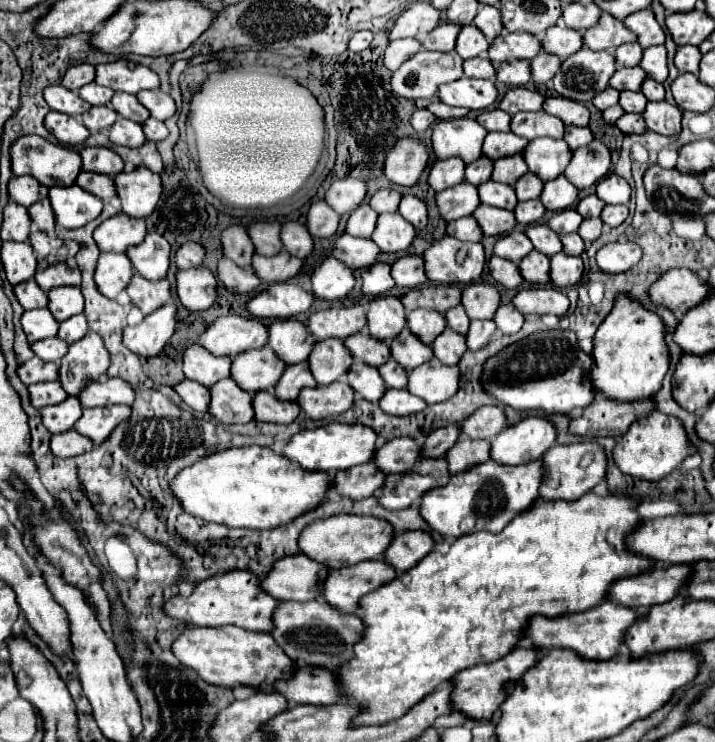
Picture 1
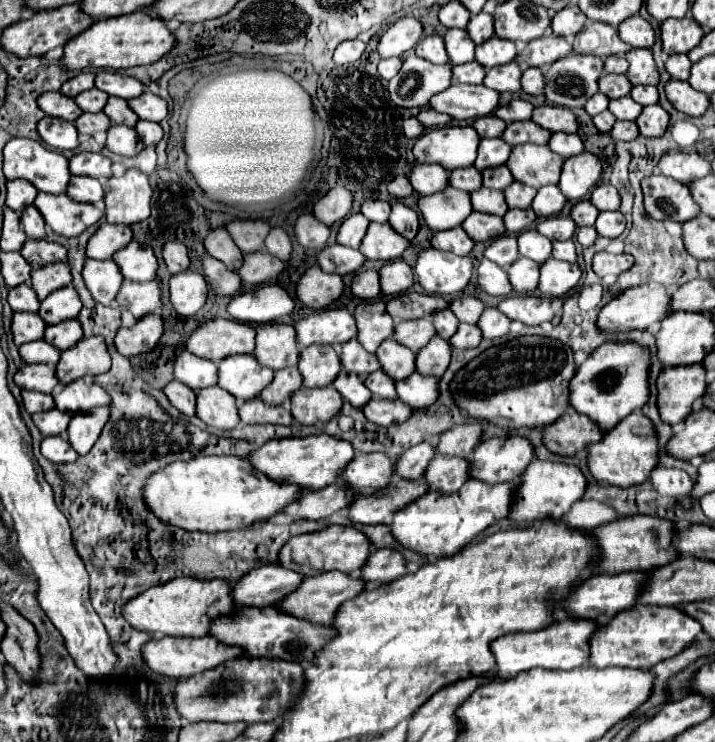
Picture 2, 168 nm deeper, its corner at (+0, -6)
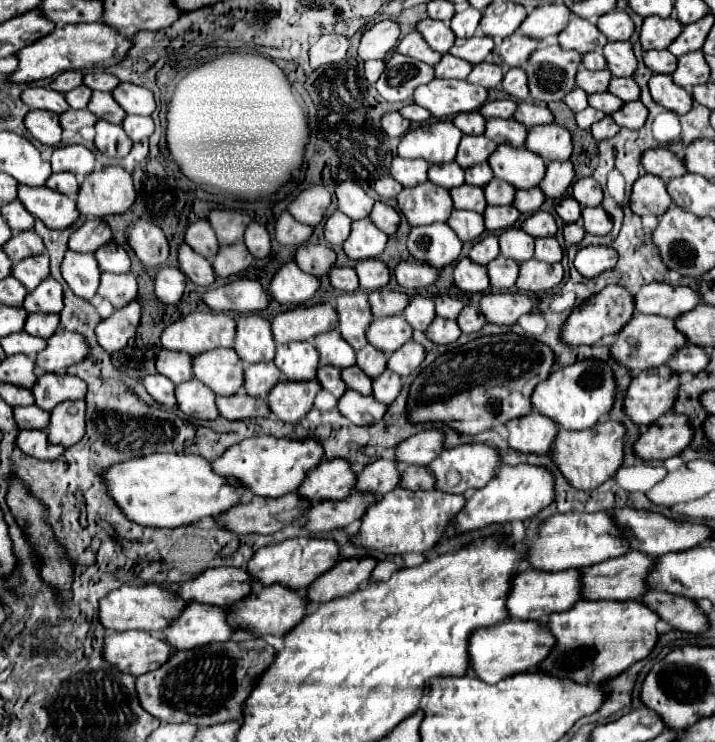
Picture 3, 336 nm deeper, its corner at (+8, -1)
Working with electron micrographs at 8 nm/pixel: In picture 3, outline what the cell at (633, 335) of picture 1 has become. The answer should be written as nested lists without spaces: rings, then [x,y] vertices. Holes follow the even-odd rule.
[[[580,361],[570,367],[558,369],[546,381],[538,383],[532,391],[530,403],[536,413],[552,419],[558,427],[568,431],[582,431],[596,425],[604,415],[608,415],[614,403],[614,387],[614,375],[606,363]]]

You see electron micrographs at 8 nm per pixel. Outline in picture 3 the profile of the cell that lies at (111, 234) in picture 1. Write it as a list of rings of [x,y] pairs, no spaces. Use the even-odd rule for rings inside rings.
[[[88,219],[82,227],[78,227],[70,235],[68,249],[78,251],[78,253],[94,253],[96,247],[102,247],[110,239],[112,239],[112,231],[104,221]]]

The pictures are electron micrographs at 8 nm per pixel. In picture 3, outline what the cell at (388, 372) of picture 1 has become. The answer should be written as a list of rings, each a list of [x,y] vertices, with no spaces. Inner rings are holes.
[[[358,365],[346,367],[344,371],[340,371],[340,377],[344,379],[348,389],[358,391],[360,395],[370,395],[372,393],[372,379]]]

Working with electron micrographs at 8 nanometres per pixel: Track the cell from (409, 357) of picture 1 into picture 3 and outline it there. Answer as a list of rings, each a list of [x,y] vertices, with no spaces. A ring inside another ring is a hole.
[[[366,345],[366,347],[362,347],[362,349],[356,353],[356,365],[358,365],[364,373],[368,373],[372,379],[386,369],[386,359],[388,359],[388,355],[382,353],[382,351],[378,351],[378,349],[372,347],[372,345]]]

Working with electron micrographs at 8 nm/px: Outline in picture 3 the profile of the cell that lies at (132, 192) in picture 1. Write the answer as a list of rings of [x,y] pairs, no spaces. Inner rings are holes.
[[[110,165],[100,171],[92,171],[82,181],[76,205],[86,217],[106,217],[130,209],[134,197],[132,175],[118,165]]]

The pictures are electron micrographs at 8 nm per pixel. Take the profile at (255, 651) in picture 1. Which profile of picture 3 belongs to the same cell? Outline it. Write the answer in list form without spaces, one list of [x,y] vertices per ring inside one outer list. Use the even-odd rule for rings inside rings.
[[[106,631],[104,659],[116,665],[118,671],[128,671],[138,677],[164,665],[172,653],[166,641],[146,631]]]

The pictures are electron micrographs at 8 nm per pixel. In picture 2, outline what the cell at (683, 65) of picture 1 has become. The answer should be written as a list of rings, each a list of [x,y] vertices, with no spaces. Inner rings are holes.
[[[672,54],[672,56],[666,60],[666,70],[668,70],[670,76],[676,78],[676,80],[688,80],[690,68],[692,68],[692,62],[688,60],[686,54]]]

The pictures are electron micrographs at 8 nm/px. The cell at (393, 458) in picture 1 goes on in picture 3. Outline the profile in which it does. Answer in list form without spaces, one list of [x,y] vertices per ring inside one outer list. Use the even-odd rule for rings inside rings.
[[[332,459],[314,467],[300,483],[296,493],[300,493],[300,497],[310,503],[328,499],[336,501],[350,495],[354,487],[352,483],[356,483],[356,475],[350,471],[350,463],[344,459]]]

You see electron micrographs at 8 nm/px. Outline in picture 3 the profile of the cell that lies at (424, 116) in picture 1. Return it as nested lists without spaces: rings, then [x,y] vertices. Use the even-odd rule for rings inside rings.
[[[386,113],[380,125],[388,137],[402,137],[410,129],[410,121],[404,119],[400,113]]]

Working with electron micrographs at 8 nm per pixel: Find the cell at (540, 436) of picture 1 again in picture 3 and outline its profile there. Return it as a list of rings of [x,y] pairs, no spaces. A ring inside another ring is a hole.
[[[468,443],[468,445],[458,445],[454,449],[446,449],[428,465],[428,469],[436,479],[434,487],[452,495],[464,495],[468,489],[484,487],[494,477],[498,467],[500,467],[500,453],[494,447],[480,443]],[[452,477],[458,477],[460,481],[452,481]]]

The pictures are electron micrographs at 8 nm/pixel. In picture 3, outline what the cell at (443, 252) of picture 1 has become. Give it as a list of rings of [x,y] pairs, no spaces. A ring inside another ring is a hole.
[[[402,261],[394,269],[394,279],[404,289],[420,289],[432,285],[438,279],[438,271],[426,263],[416,261]]]

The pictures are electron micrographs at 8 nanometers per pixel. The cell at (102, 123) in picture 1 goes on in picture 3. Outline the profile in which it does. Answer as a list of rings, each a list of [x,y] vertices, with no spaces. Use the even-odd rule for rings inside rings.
[[[68,109],[66,113],[60,115],[60,125],[66,131],[80,131],[86,125],[94,125],[98,121],[96,115],[92,115],[88,109],[76,111],[76,109]]]

